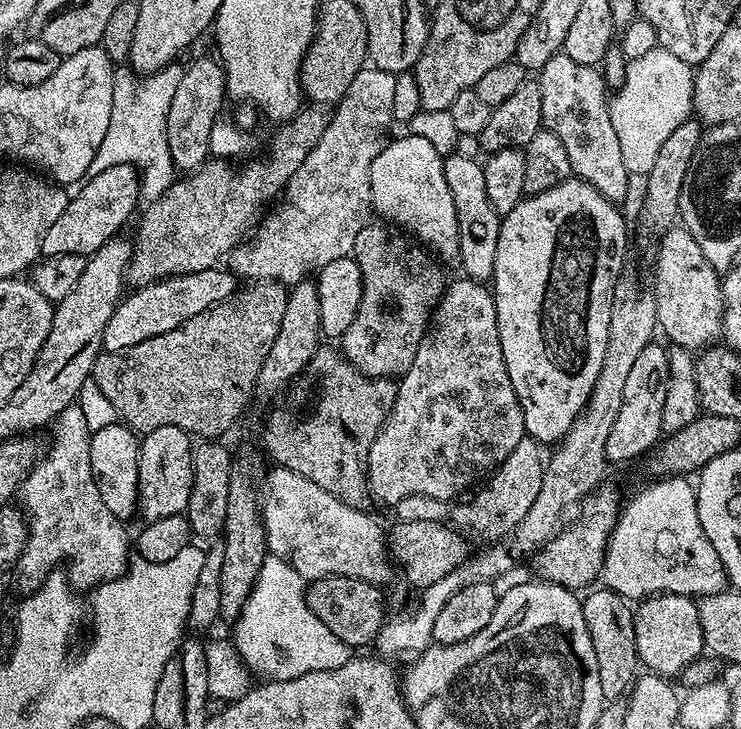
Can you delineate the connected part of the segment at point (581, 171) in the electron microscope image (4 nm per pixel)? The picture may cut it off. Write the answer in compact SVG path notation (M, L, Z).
M561 50L538 70L538 83L542 90L543 127L558 134L566 155L572 163L572 176L584 180L598 194L610 201L620 202L628 192L630 177L626 162L622 162L622 146L618 146L618 134L610 123L609 89L604 83L601 69L582 66Z

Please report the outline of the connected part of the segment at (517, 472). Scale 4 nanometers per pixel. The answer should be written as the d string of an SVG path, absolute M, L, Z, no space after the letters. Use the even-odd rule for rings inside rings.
M525 436L522 442L518 442L518 446L514 448L513 454L506 458L506 462L500 464L499 468L489 477L486 482L489 483L484 489L466 504L457 503L453 507L450 514L451 521L454 520L452 521L453 525L464 531L469 537L474 536L480 540L488 540L484 542L496 542L499 541L496 539L506 534L511 535L519 527L521 521L524 520L530 506L534 504L534 500L538 496L538 491L541 490L545 463L544 454L541 454L540 451L542 451L541 445L532 437Z

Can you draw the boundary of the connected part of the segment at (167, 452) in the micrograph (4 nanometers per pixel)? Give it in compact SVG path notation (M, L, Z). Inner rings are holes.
M158 426L158 430L143 433L139 446L138 482L136 483L139 515L141 517L144 515L144 520L149 522L187 513L190 490L194 482L193 437L178 426Z

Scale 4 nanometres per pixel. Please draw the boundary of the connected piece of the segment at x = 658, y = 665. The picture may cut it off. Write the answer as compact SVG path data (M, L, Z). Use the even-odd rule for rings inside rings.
M669 592L639 601L635 609L634 638L640 663L649 673L665 678L679 677L686 666L705 655L702 622L698 622L696 605L697 601L691 596L679 596Z

